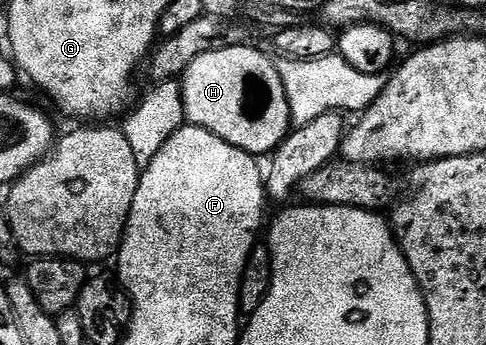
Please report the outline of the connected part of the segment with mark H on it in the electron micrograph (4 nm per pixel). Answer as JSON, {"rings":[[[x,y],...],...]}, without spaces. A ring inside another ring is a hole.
{"rings":[[[253,44],[203,52],[185,69],[181,100],[188,125],[207,128],[219,140],[227,140],[227,144],[254,156],[272,155],[291,129],[283,80],[271,58],[269,62]]]}

